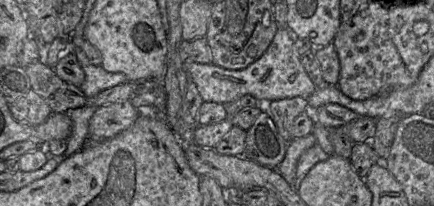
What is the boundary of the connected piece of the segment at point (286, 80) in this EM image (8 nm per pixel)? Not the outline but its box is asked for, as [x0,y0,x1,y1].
[187,27,317,104]

